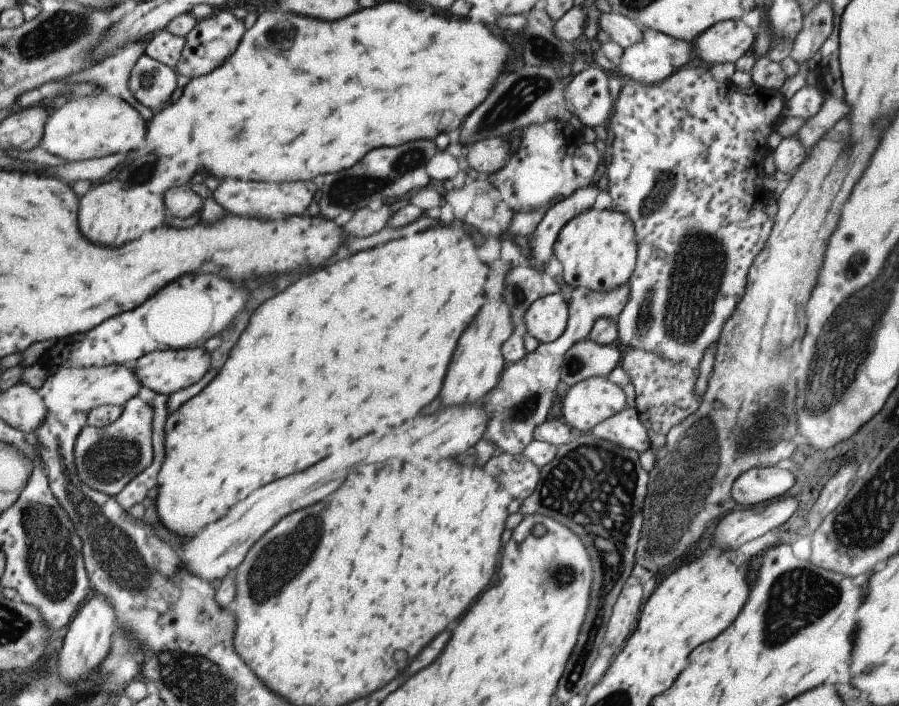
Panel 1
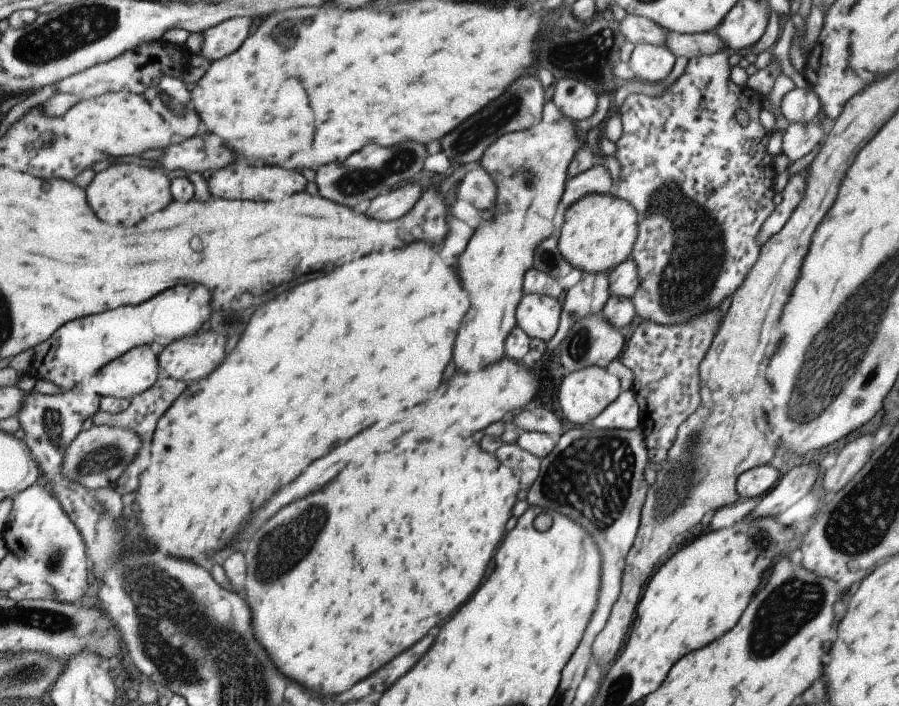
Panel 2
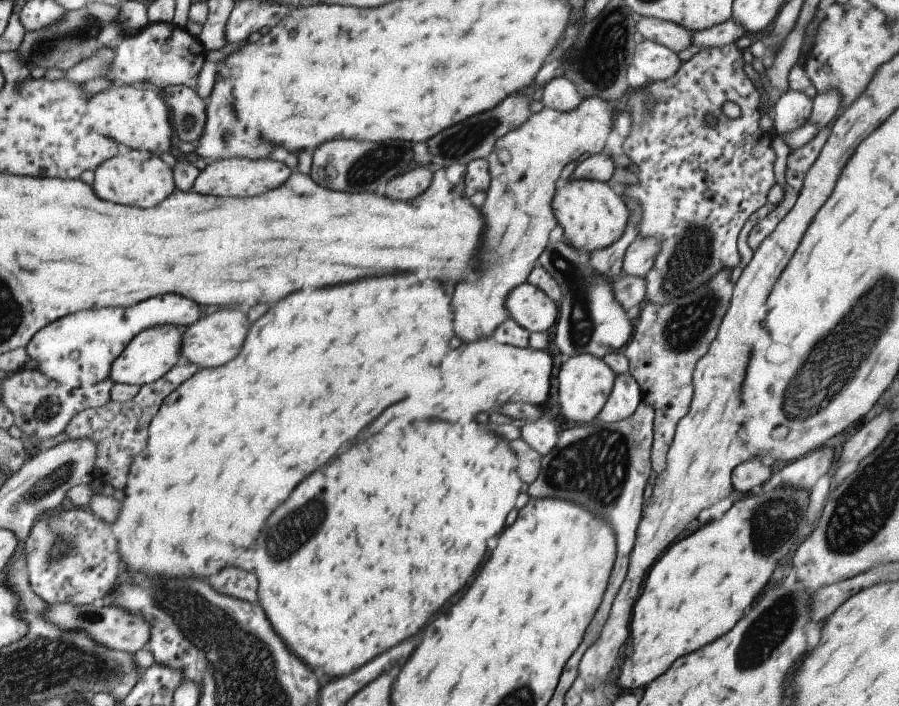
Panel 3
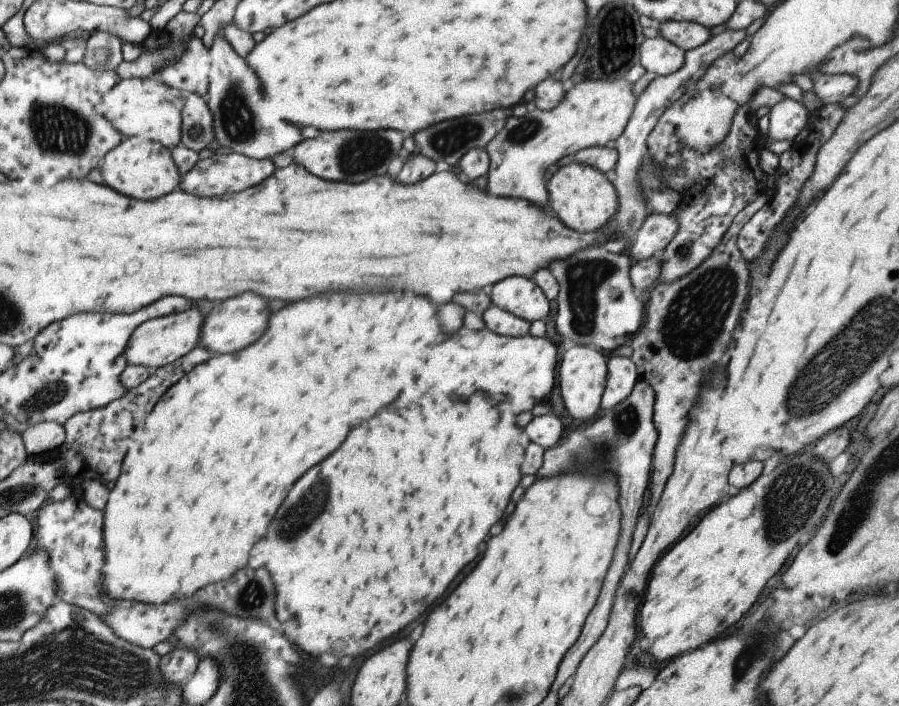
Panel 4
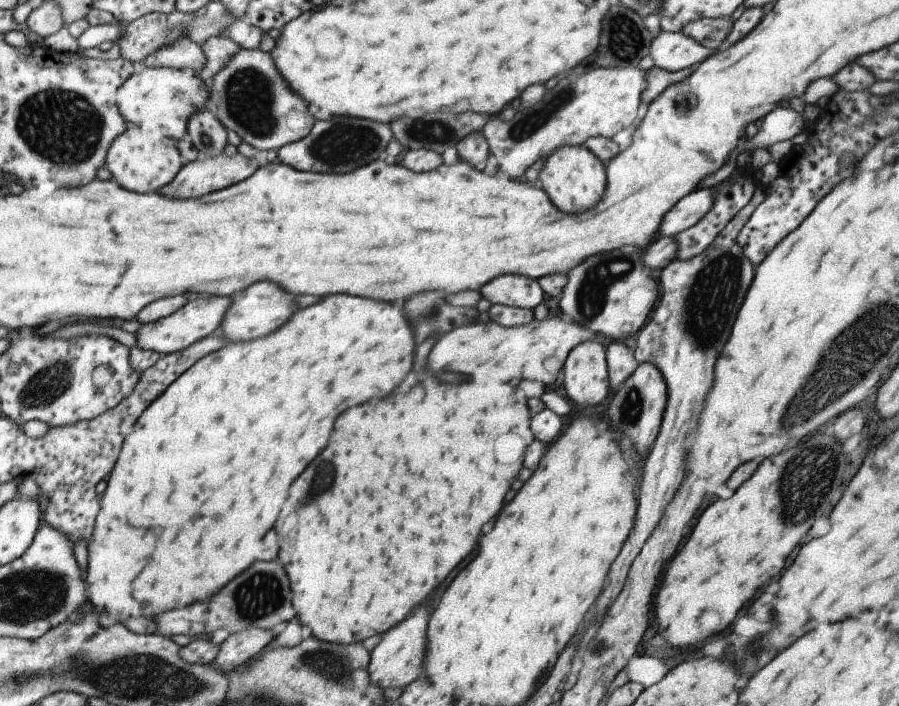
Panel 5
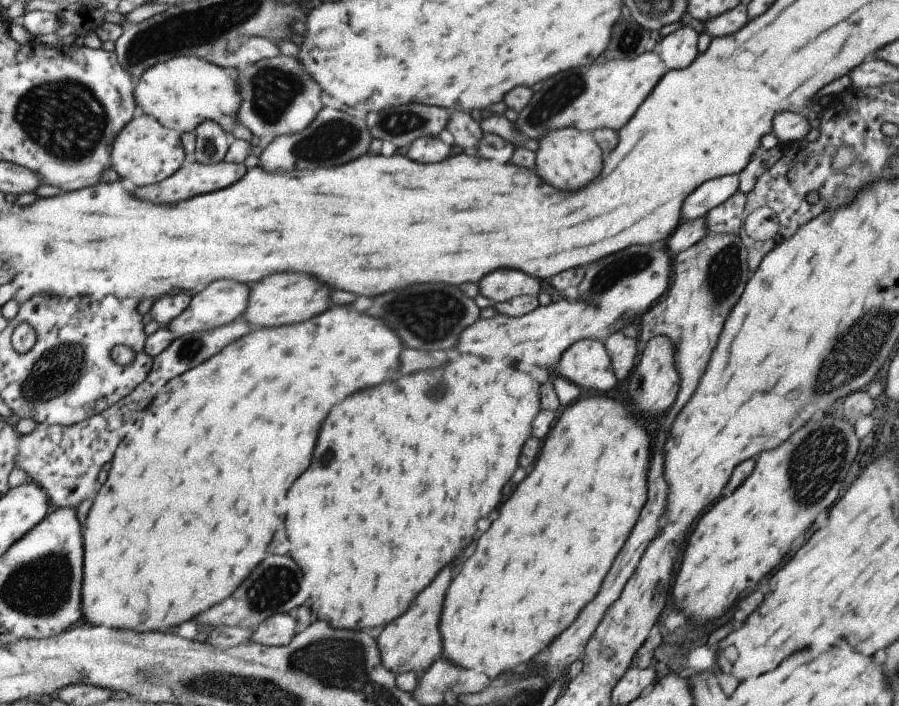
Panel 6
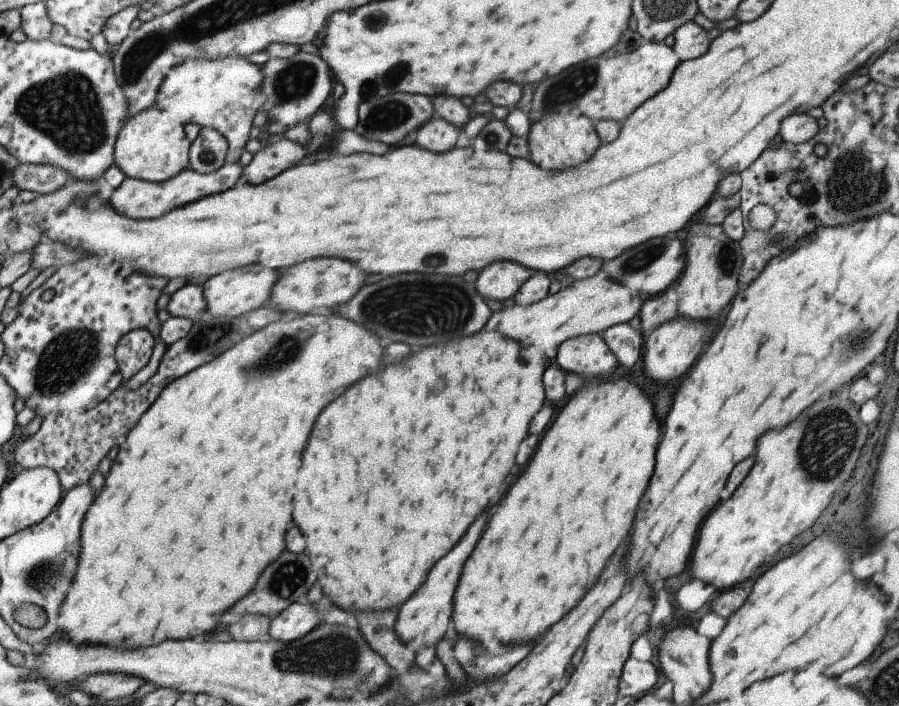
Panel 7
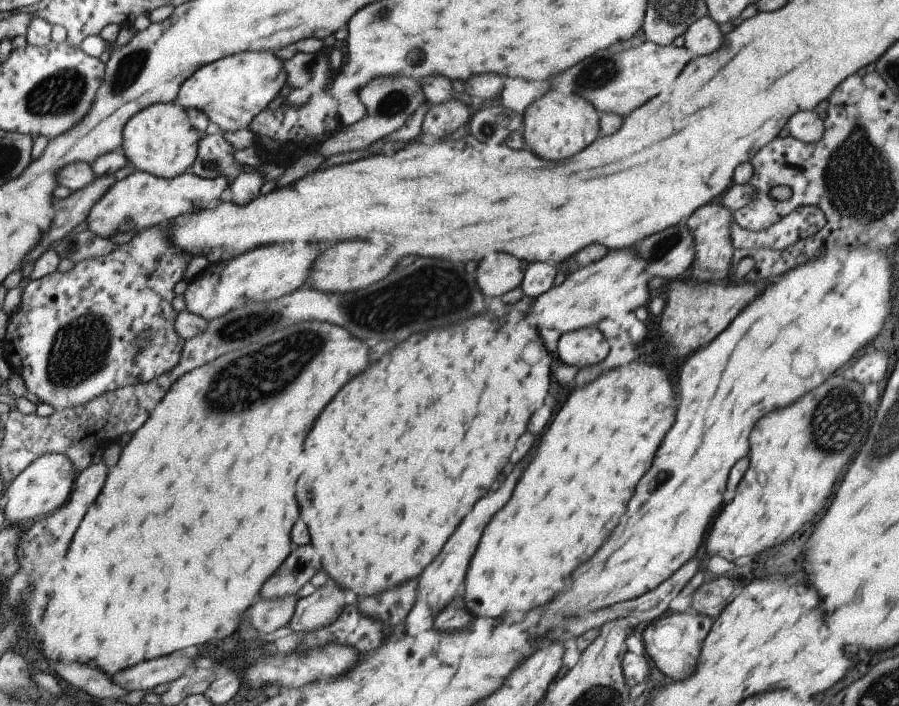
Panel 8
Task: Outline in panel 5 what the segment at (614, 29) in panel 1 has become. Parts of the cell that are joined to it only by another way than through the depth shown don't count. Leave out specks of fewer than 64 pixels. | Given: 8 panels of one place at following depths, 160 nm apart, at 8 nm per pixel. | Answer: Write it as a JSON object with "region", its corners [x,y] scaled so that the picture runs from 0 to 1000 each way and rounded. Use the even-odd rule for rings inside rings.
{"region":[[[811,23],[784,24],[762,33],[758,45],[794,74],[808,57],[815,33],[816,28],[813,28]]]}

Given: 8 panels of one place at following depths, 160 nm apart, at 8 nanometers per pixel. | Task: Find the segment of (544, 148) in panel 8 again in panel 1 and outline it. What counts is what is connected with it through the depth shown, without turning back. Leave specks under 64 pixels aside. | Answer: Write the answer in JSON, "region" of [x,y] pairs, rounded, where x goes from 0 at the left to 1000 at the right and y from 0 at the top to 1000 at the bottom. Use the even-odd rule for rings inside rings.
{"region":[[[655,293],[624,322],[614,353],[624,374],[626,397],[635,407],[654,408],[656,414],[682,411],[699,399],[706,377],[704,316],[696,303],[680,295],[663,297]]]}

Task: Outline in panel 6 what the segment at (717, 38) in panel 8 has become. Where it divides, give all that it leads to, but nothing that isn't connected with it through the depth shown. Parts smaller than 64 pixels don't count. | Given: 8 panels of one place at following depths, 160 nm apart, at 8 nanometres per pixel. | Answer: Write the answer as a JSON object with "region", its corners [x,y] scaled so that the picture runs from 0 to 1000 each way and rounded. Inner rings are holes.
{"region":[[[762,35],[736,52],[726,71],[736,82],[745,101],[766,93],[775,79],[776,47]]]}

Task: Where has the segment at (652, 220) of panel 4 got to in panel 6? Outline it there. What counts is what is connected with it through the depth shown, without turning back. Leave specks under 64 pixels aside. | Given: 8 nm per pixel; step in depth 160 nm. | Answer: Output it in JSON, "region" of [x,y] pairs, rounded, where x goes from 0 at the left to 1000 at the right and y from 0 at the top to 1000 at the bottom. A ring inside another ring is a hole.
{"region":[[[804,248],[778,263],[760,286],[760,312],[784,306],[789,296],[809,283],[820,269],[820,251],[821,248]]]}

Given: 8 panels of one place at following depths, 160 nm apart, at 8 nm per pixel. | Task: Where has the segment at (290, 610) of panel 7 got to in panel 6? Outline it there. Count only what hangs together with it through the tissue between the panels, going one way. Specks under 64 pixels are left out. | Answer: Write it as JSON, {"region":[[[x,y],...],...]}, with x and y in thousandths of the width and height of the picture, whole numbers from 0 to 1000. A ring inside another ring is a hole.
{"region":[[[321,868],[298,873],[280,894],[278,909],[291,914],[318,914],[328,901],[328,874]]]}

